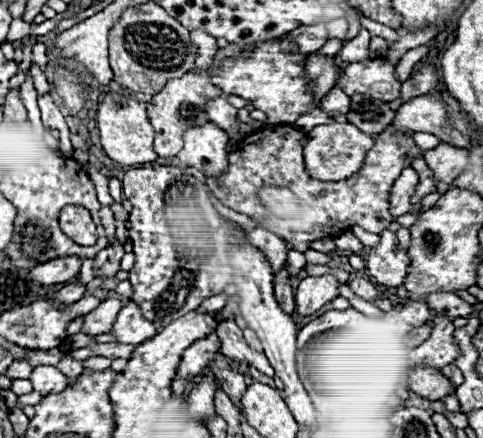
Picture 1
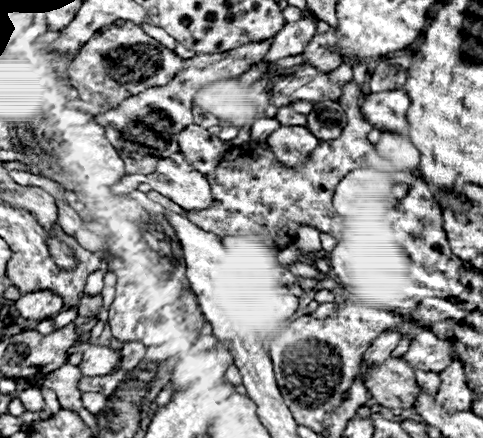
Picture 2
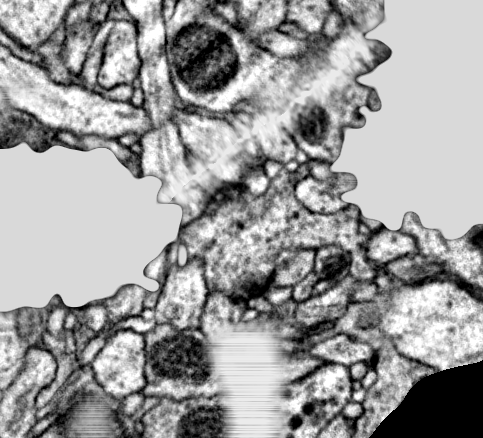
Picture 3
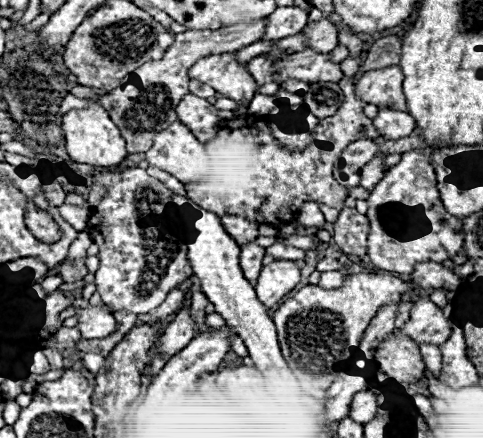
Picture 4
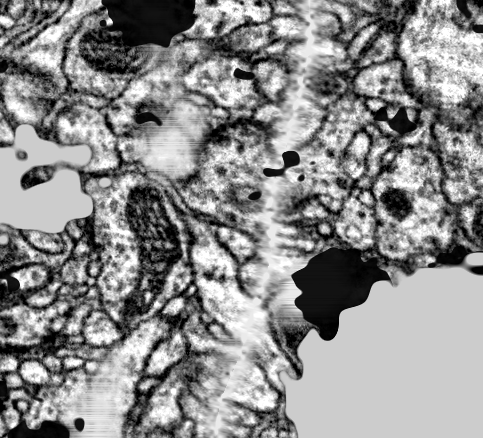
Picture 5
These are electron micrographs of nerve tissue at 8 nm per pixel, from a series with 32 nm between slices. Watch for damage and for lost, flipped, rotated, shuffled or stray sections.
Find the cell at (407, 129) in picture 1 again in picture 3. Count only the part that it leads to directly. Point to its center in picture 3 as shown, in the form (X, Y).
(389, 243)

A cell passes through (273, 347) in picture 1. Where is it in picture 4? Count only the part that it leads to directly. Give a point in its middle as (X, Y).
(215, 256)

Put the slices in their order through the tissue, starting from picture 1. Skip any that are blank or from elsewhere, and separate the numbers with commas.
1, 5, 4, 2, 3

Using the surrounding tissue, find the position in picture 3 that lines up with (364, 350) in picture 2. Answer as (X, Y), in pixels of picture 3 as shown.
(258, 47)

